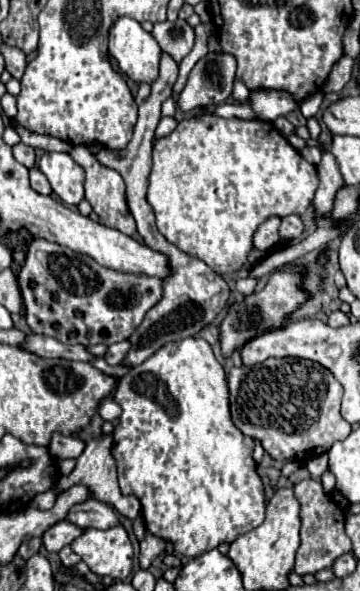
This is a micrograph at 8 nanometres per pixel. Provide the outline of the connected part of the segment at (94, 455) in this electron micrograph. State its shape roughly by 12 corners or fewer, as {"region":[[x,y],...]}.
{"region":[[112,433],[86,443],[58,487],[90,487],[94,499],[128,519],[140,517],[136,495],[118,487]]}

